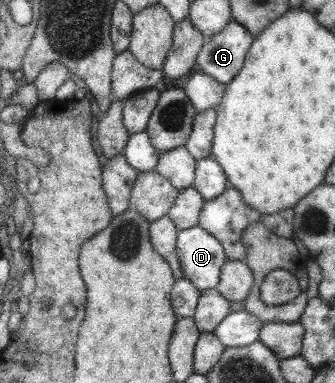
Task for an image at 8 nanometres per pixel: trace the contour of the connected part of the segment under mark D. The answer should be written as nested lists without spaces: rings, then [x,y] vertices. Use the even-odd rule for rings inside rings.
[[[199,224],[190,229],[178,229],[176,251],[184,279],[195,284],[201,292],[207,289],[215,289],[220,284],[220,272],[228,260],[220,239],[209,234]]]

